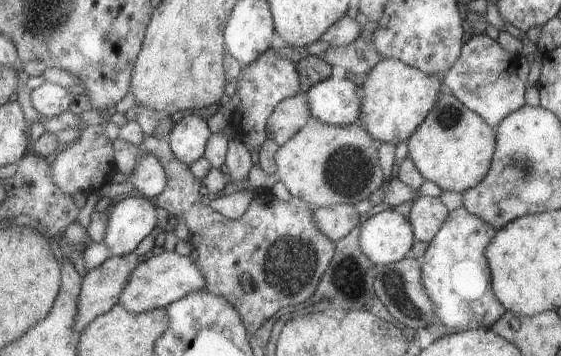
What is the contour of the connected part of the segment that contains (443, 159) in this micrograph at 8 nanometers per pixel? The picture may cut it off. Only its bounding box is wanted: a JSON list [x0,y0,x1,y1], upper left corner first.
[406,94,496,193]

